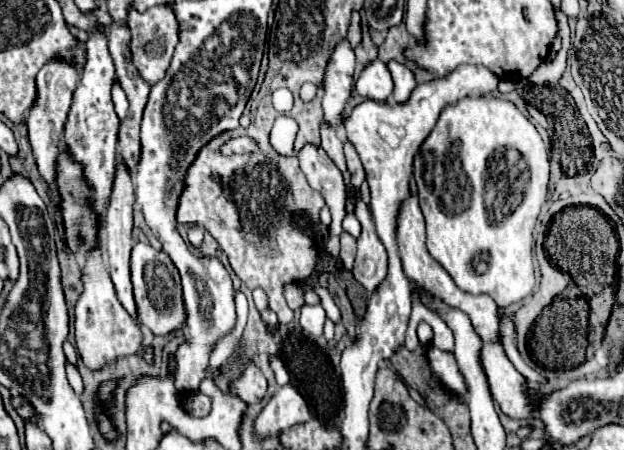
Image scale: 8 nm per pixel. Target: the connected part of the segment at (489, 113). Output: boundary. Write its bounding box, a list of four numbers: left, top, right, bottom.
[413,97,549,307]

